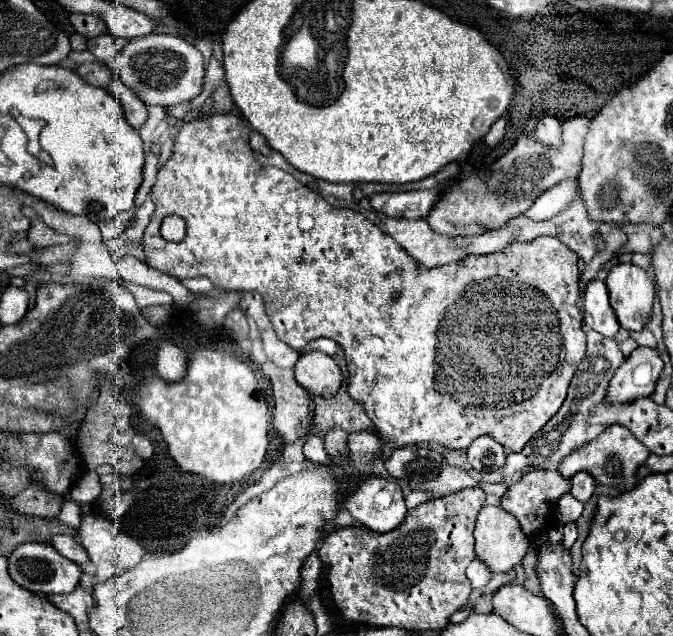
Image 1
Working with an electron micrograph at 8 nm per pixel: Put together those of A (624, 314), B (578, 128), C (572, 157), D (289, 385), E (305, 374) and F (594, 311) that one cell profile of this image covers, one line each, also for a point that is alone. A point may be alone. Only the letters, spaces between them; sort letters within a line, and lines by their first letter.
A
B C
D
E
F

